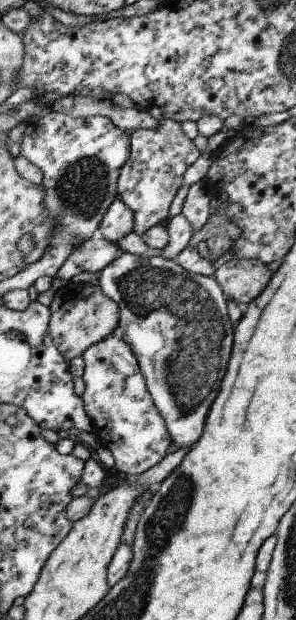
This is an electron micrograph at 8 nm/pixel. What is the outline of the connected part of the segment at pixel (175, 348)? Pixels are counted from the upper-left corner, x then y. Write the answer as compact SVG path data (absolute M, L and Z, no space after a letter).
M124 252L122 256L118 257L114 262L110 263L102 272L100 272L99 287L101 291L112 299L119 308L119 328L118 333L122 337L123 341L131 348L131 351L136 357L140 372L146 383L146 388L152 397L154 406L158 409L159 415L165 420L168 432L172 437L174 443L176 443L178 449L182 447L188 447L192 445L194 441L198 441L198 437L202 435L202 429L204 429L204 423L206 423L206 417L208 417L208 411L210 411L210 405L214 403L214 399L218 397L218 391L220 391L220 383L226 375L226 367L228 367L228 357L230 357L230 349L232 349L232 331L233 324L229 321L229 314L227 313L227 299L223 295L220 285L214 280L212 276L202 276L196 274L190 274L180 265L173 260L164 260L160 257L145 257L130 254Z

